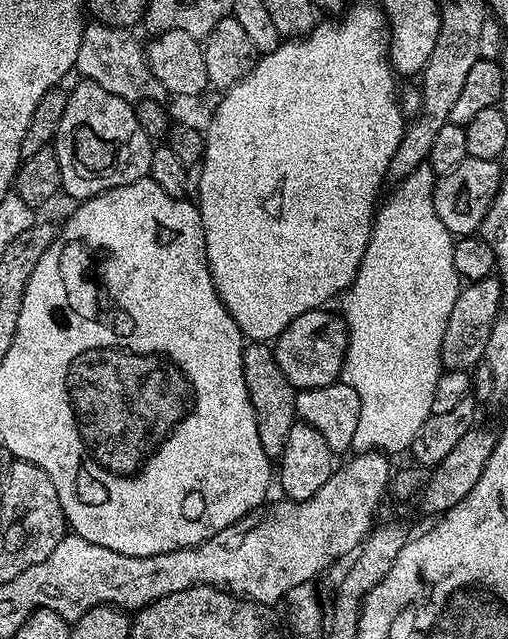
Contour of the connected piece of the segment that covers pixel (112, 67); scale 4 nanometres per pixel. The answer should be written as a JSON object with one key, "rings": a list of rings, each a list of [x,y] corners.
{"rings":[[[86,24],[79,43],[76,72],[81,72],[80,76],[84,80],[99,83],[103,91],[111,91],[111,95],[119,95],[119,99],[124,101],[161,101],[166,96],[163,83],[151,75],[142,42],[137,42],[133,35],[130,30],[119,27]]]}

